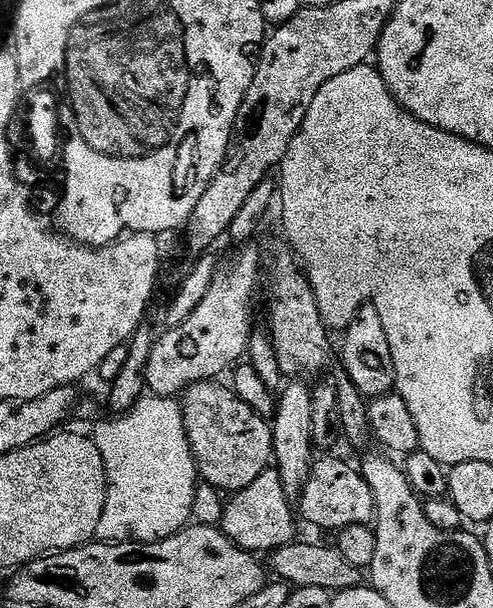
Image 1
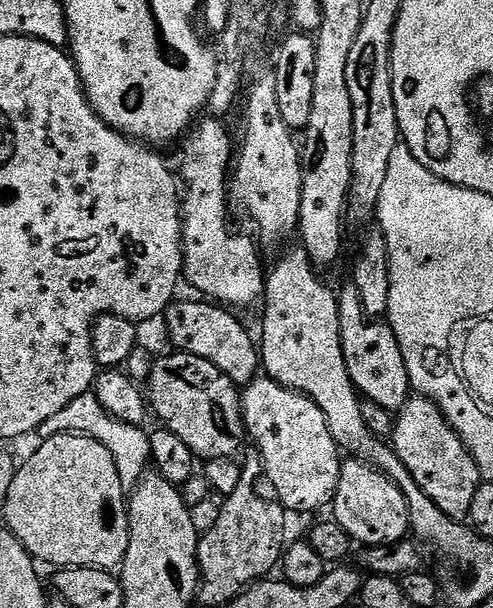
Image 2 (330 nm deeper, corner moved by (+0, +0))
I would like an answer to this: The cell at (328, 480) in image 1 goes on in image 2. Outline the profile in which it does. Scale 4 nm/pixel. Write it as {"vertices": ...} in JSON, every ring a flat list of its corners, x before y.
{"vertices":[[257,378,247,385,242,392,244,409,244,430,249,441,257,444,258,455,263,475,272,483,275,499,283,504,289,513,316,512,319,508,327,509,336,497,338,478,342,463,341,449,336,447,326,422,326,414,308,396,295,392,267,378]]}

